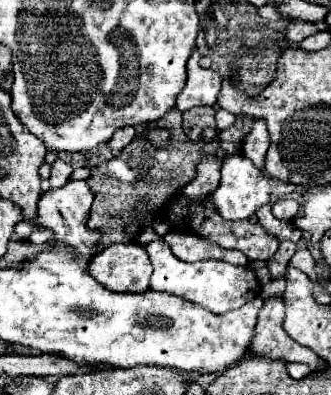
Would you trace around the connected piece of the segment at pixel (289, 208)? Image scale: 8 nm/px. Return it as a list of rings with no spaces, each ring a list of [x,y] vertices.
[[[278,199],[272,205],[272,213],[278,219],[294,219],[294,215],[298,213],[298,201],[294,201],[294,199]]]

